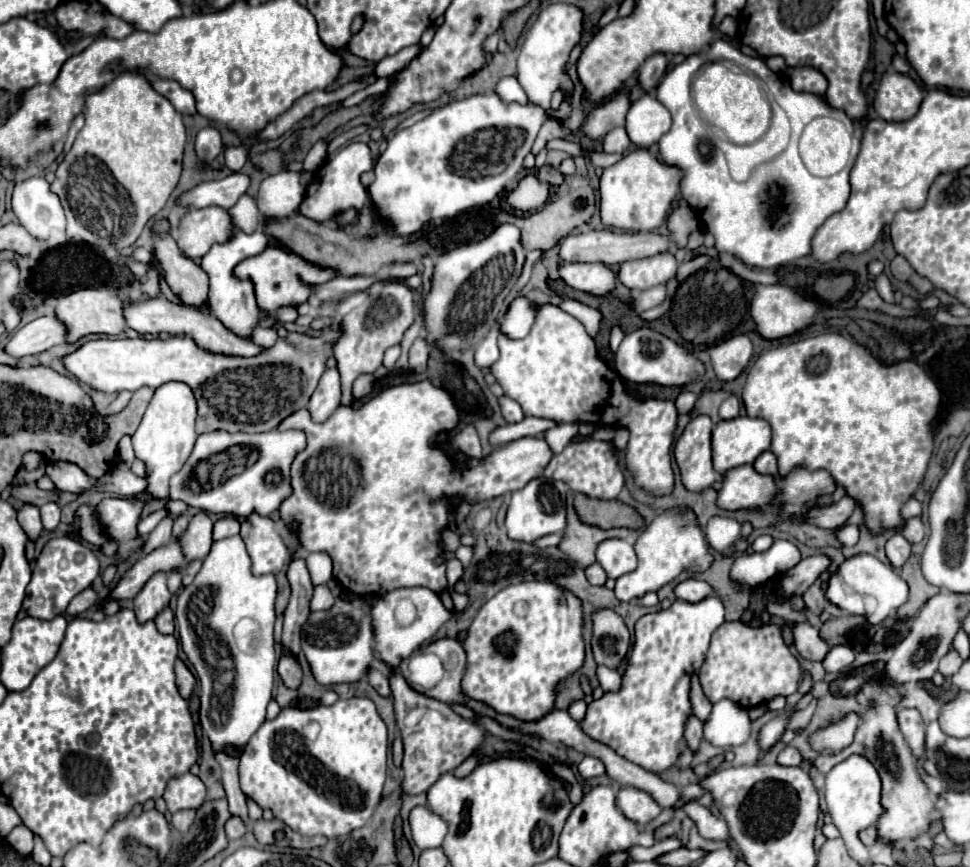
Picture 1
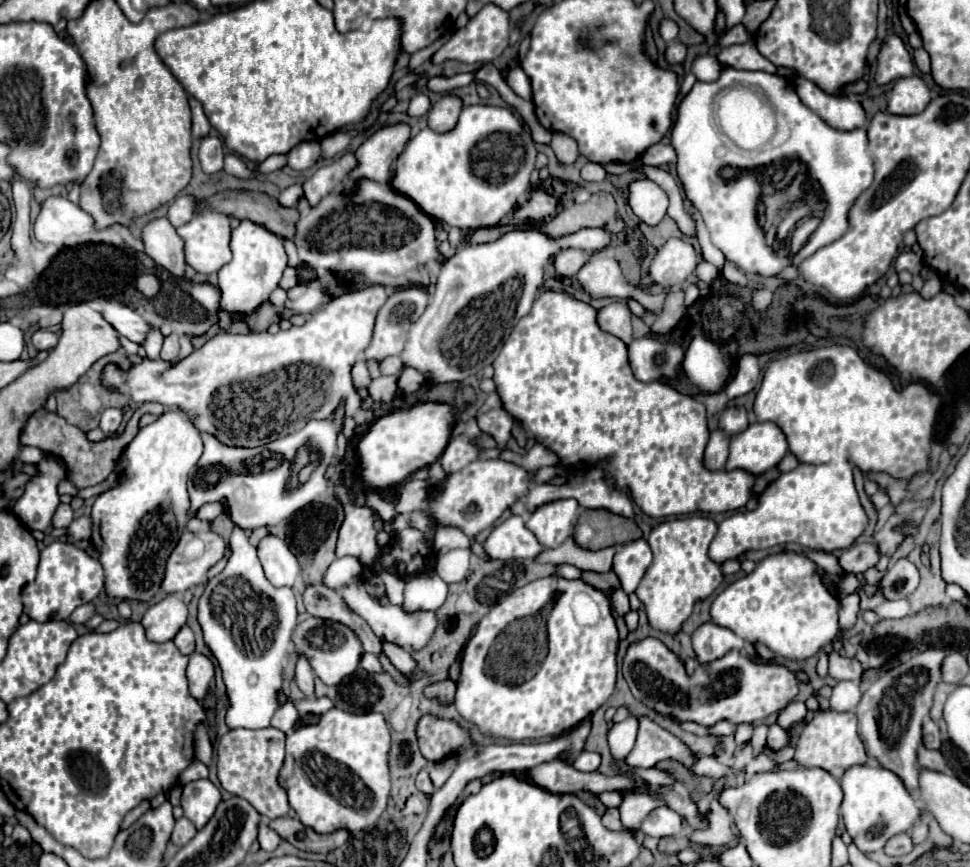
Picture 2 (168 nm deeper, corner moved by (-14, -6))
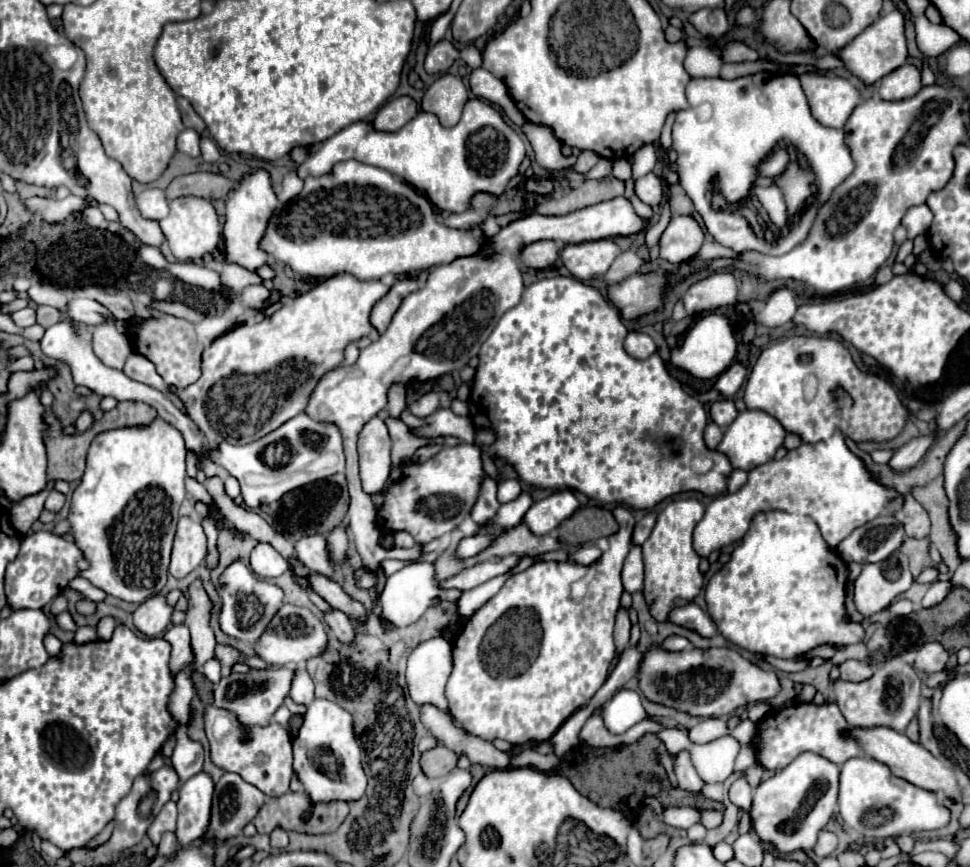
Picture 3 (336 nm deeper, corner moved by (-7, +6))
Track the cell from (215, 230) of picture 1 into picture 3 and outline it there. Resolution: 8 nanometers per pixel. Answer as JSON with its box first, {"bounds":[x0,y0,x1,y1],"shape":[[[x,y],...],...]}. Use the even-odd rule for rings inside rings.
{"bounds":[159,197,221,261],"shape":[[[177,197],[169,201],[169,215],[159,221],[159,227],[179,261],[199,261],[205,253],[217,249],[221,225],[211,201],[201,197]]]}

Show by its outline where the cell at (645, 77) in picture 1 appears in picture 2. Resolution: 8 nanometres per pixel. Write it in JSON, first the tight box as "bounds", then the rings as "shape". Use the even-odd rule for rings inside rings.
{"bounds":[664,41,686,65],"shape":[[[680,41],[670,43],[670,45],[666,47],[664,57],[666,57],[666,63],[670,63],[670,65],[684,63],[684,59],[686,59],[686,45],[684,45],[684,43],[680,43]]]}

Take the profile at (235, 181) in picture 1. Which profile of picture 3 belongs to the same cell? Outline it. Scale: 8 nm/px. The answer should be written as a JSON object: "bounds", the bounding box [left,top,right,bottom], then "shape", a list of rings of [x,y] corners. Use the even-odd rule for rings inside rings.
{"bounds":[135,189,169,221],"shape":[[[147,189],[135,195],[135,207],[143,219],[161,221],[165,213],[169,213],[169,201],[165,199],[163,189]]]}

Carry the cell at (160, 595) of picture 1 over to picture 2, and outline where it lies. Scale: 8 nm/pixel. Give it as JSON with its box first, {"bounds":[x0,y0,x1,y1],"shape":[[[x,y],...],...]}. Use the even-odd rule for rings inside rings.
{"bounds":[142,595,186,643],"shape":[[[166,595],[162,601],[152,605],[144,617],[142,625],[146,629],[146,637],[156,643],[164,643],[174,639],[180,627],[186,623],[186,605],[178,595]]]}

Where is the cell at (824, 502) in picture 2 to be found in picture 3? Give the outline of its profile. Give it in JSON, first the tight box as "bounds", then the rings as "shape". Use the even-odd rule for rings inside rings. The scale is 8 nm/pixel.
{"bounds":[693,431,899,557],"shape":[[[837,431],[831,441],[803,443],[797,449],[791,449],[783,459],[771,459],[769,463],[755,467],[749,471],[747,483],[737,493],[715,497],[707,505],[703,519],[695,525],[693,549],[699,557],[707,557],[721,547],[739,541],[745,535],[745,529],[749,529],[753,513],[765,509],[781,509],[813,517],[825,541],[835,549],[857,527],[881,515],[883,507],[895,497],[899,497],[899,493],[881,485],[865,467],[863,459],[845,445],[845,435]]]}

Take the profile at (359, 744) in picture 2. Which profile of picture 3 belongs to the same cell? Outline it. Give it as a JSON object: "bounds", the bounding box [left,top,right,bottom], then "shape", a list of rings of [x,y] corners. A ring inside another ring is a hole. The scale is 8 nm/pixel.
{"bounds":[293,699,367,801],"shape":[[[315,699],[305,713],[303,725],[293,741],[293,769],[313,801],[355,801],[365,793],[367,777],[361,767],[363,749],[351,729],[353,719],[333,701]]]}

